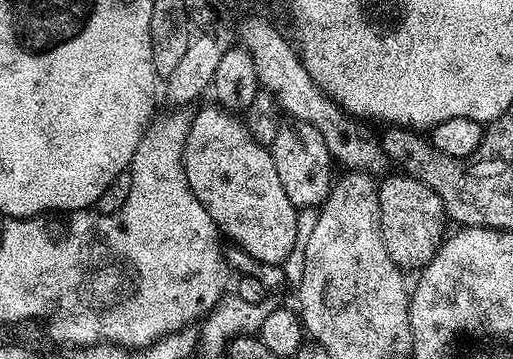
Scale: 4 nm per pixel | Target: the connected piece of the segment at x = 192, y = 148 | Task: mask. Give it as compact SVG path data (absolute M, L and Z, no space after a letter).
M215 105L194 114L183 147L183 171L220 234L228 233L234 244L261 263L282 266L286 262L299 237L300 214L277 179L270 148L257 143L240 118Z

